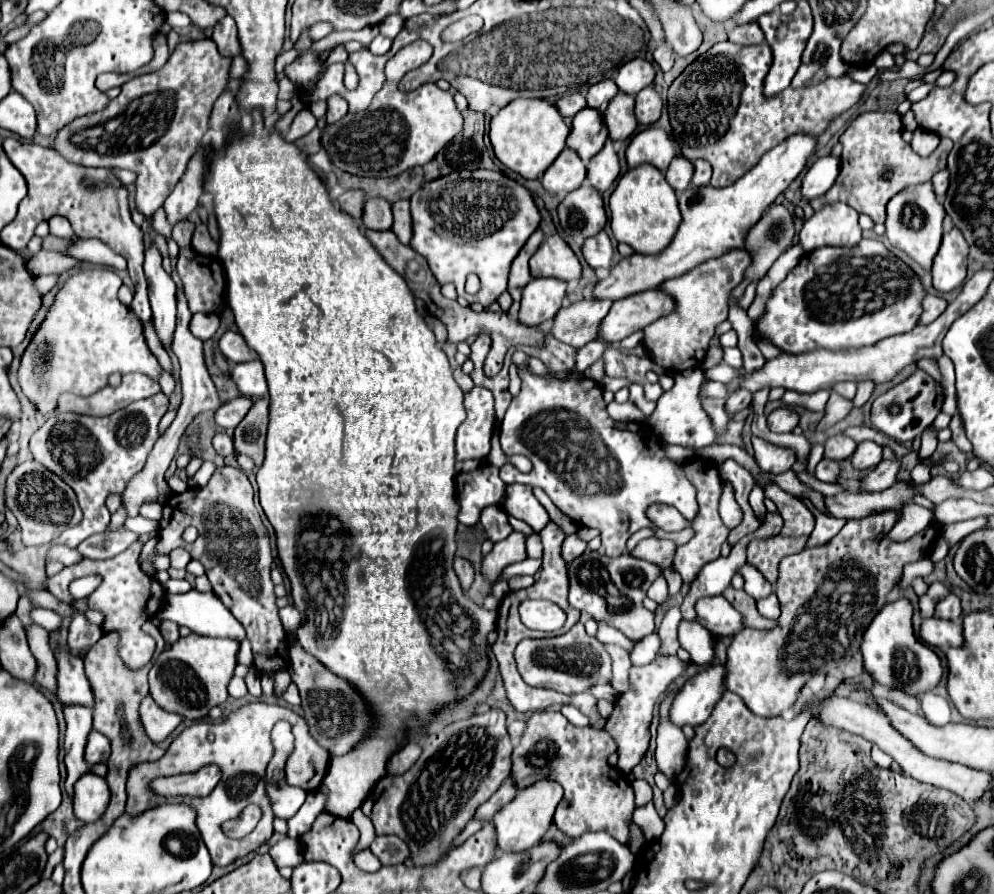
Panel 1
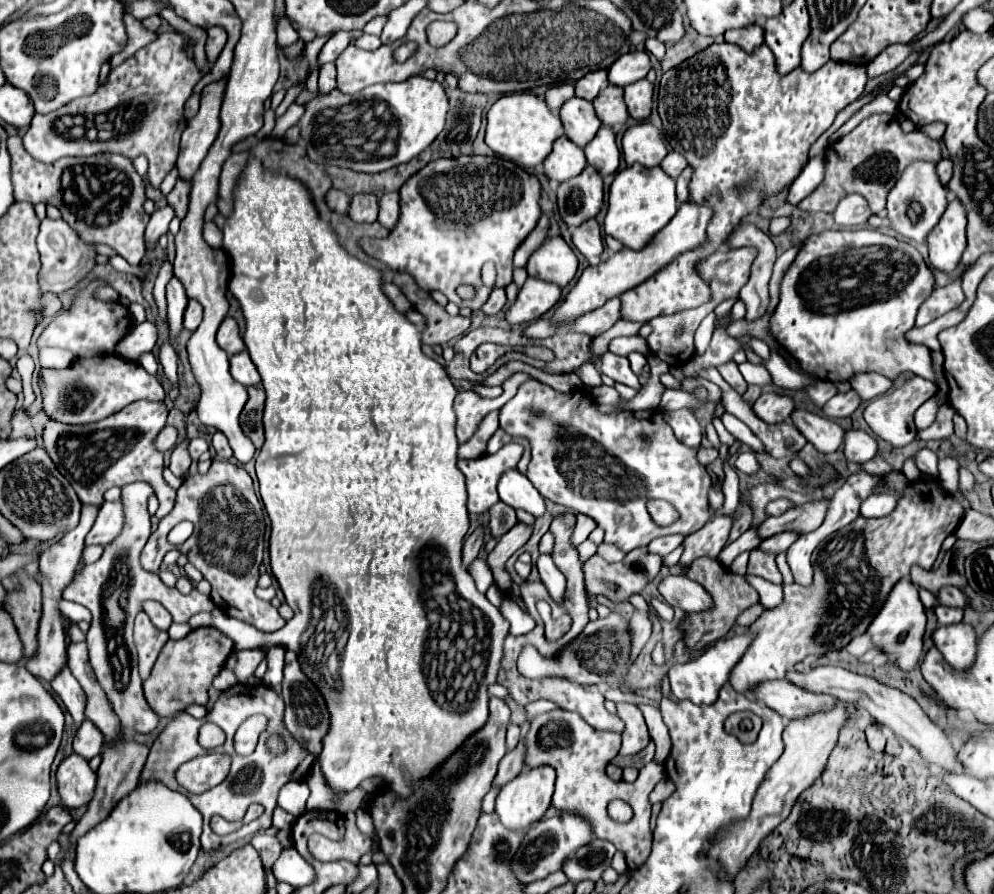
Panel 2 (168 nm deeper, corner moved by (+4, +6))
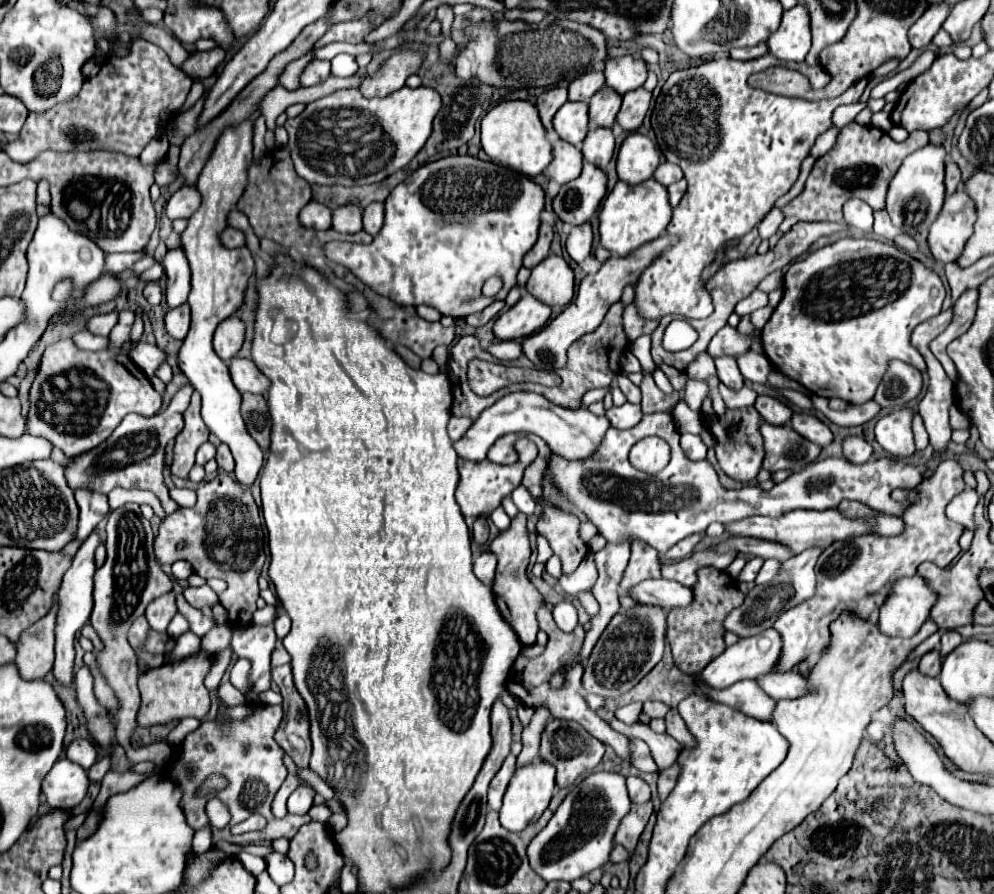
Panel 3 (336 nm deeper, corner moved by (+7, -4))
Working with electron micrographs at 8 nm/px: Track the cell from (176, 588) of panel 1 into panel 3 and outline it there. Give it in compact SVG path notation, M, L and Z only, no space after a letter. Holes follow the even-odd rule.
M200 586L200 588L186 588L184 590L186 600L194 606L194 608L204 608L204 606L214 606L218 602L218 594L208 586Z

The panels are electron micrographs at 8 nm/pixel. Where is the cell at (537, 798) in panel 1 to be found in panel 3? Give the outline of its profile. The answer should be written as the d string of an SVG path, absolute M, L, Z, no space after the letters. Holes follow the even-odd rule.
M536 760L536 762L530 762L528 766L518 766L510 784L508 784L508 790L504 794L504 804L500 808L500 822L506 830L510 832L522 832L528 824L532 824L534 820L538 820L542 816L542 812L548 808L550 804L550 798L556 790L556 782L554 782L554 766L546 760Z

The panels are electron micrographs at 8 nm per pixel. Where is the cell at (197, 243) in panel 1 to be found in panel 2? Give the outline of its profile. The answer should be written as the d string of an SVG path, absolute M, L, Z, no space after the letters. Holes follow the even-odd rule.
M205 222L203 224L203 240L211 248L221 248L221 230L213 222Z

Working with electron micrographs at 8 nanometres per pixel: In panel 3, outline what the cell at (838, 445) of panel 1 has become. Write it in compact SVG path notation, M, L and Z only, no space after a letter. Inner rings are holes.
M804 412L794 414L792 420L790 420L790 426L792 426L800 436L804 436L804 438L816 442L818 446L826 446L826 444L832 442L832 432L830 432L830 428L828 428L824 422L820 422L816 416L812 416L812 414L804 414Z

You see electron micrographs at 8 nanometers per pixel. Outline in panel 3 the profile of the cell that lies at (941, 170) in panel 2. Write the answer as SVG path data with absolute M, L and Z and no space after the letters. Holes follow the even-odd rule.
M950 158L946 160L946 194L954 194L960 186L960 168Z

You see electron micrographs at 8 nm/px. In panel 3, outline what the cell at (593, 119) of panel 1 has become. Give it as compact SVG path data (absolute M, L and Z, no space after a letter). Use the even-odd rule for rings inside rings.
M566 102L554 116L554 128L562 140L580 148L588 132L588 104L586 102Z

